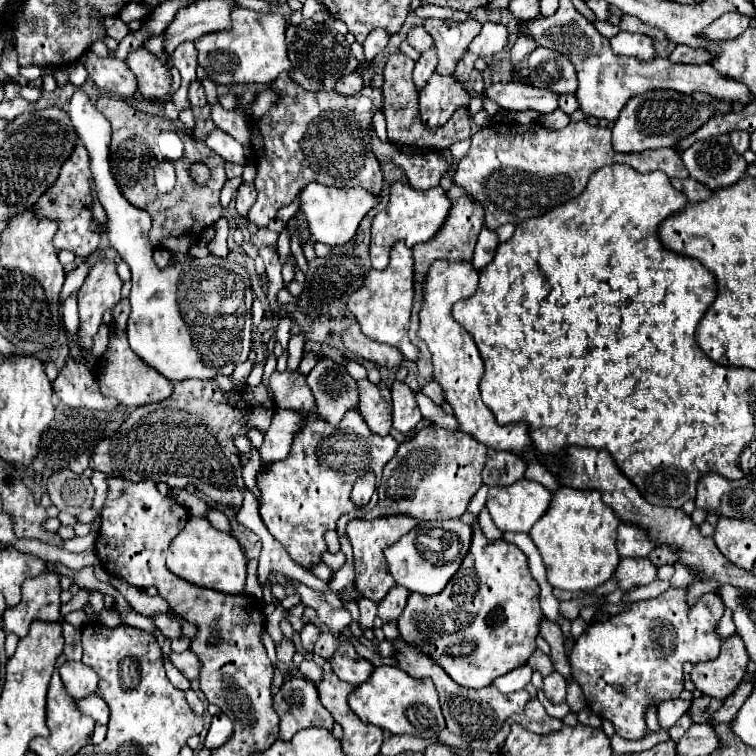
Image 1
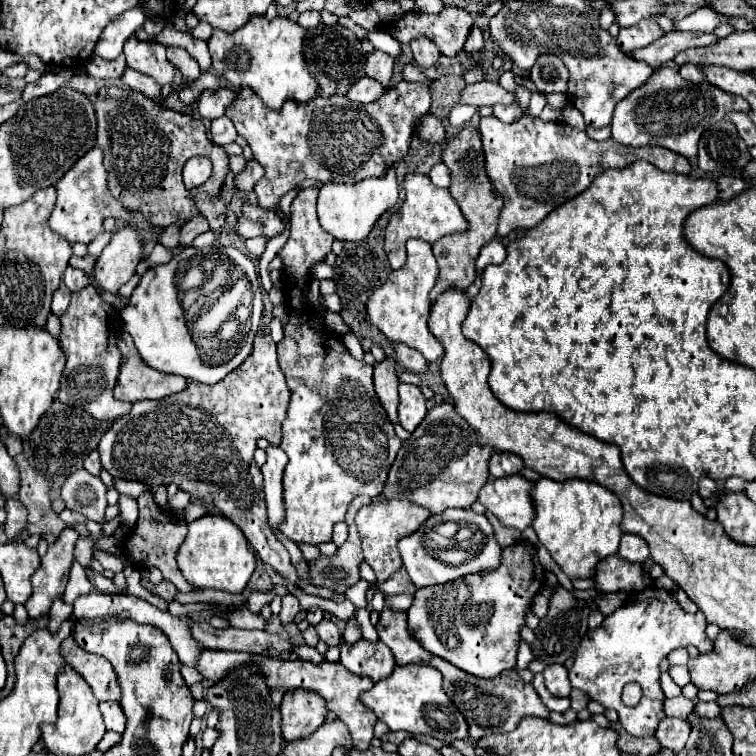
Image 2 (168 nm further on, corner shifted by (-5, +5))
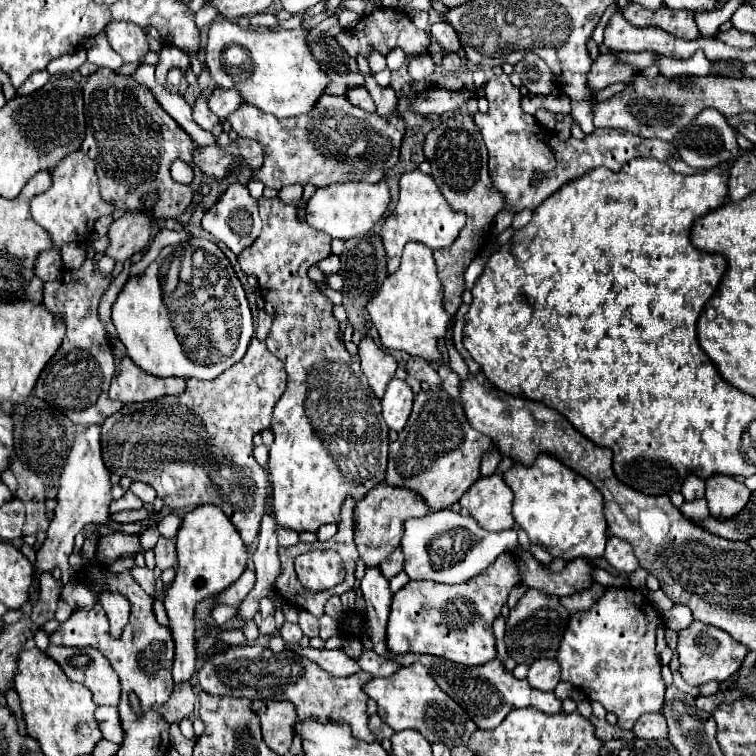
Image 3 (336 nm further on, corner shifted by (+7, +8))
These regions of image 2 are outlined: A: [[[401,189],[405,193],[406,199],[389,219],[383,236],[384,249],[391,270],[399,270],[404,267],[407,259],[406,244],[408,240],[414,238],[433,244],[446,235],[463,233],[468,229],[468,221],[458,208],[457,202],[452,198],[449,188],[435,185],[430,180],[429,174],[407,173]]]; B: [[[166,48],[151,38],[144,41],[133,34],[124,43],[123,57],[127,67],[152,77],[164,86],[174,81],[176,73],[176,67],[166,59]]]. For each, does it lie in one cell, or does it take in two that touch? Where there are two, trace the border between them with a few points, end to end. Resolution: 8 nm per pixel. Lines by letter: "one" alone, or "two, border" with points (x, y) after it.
A: one
B: one

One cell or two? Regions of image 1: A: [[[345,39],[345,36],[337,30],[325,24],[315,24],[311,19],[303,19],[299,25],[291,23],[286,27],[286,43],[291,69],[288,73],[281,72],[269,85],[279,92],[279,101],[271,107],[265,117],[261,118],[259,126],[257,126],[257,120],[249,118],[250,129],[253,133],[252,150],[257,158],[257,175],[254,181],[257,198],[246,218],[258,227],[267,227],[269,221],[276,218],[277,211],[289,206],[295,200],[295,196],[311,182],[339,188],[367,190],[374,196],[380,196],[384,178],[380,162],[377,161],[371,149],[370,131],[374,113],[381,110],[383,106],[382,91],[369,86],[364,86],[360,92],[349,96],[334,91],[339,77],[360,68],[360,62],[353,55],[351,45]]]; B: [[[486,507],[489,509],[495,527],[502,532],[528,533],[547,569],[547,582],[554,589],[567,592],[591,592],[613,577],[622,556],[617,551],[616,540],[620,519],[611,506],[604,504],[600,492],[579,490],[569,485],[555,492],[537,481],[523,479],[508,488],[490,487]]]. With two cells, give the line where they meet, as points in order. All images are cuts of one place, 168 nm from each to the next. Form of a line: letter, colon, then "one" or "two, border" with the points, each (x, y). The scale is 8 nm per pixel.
A: two, border (288, 73), (292, 79), (308, 90), (333, 90)
B: two, border (553, 492), (548, 507), (528, 533)

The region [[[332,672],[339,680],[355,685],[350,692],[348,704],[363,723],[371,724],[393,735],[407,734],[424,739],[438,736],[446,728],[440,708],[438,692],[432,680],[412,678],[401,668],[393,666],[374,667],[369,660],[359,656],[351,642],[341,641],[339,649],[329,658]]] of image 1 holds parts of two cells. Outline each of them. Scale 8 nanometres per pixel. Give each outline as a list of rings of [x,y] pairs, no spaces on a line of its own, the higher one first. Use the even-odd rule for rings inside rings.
[[[341,641],[339,649],[329,658],[332,672],[339,680],[358,686],[369,679],[374,666],[369,660],[359,656],[351,642]]]
[[[390,665],[374,667],[369,679],[350,692],[348,704],[363,723],[388,730],[393,735],[407,734],[432,739],[446,728],[438,692],[432,680],[420,681],[401,668]]]

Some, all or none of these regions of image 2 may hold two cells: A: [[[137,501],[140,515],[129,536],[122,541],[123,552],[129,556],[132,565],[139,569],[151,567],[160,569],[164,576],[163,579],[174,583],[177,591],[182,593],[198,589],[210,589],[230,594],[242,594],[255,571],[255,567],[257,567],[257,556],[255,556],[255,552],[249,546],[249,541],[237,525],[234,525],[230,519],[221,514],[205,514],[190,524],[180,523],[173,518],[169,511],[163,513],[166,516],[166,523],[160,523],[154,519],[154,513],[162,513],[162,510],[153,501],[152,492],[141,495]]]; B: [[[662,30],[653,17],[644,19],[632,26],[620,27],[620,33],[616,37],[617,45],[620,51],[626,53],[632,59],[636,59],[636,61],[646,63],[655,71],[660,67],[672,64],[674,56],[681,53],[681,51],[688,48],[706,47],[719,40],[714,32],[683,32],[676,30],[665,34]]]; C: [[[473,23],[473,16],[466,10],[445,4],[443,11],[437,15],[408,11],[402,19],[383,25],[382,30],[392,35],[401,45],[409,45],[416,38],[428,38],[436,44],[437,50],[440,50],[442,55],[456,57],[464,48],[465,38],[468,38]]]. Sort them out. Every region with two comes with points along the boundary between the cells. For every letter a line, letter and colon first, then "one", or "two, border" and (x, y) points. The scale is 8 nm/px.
A: two, border (187, 524), (185, 538), (175, 558), (183, 577), (193, 589)
B: two, border (665, 34), (645, 46), (626, 53)
C: one

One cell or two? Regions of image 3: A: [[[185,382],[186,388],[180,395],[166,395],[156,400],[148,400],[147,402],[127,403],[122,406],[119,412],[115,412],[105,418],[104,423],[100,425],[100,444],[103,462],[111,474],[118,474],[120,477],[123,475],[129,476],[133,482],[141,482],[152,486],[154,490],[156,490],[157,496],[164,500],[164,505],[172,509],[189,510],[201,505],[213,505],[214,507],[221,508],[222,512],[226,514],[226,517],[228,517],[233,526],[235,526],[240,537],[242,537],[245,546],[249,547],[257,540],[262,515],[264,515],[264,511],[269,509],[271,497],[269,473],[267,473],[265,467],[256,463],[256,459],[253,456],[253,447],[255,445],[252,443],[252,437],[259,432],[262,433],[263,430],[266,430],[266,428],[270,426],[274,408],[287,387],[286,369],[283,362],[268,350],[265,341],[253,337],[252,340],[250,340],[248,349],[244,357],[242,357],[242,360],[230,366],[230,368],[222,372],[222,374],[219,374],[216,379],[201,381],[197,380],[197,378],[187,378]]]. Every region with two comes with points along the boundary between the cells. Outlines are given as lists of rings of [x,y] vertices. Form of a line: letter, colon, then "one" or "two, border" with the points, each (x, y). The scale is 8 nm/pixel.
A: one

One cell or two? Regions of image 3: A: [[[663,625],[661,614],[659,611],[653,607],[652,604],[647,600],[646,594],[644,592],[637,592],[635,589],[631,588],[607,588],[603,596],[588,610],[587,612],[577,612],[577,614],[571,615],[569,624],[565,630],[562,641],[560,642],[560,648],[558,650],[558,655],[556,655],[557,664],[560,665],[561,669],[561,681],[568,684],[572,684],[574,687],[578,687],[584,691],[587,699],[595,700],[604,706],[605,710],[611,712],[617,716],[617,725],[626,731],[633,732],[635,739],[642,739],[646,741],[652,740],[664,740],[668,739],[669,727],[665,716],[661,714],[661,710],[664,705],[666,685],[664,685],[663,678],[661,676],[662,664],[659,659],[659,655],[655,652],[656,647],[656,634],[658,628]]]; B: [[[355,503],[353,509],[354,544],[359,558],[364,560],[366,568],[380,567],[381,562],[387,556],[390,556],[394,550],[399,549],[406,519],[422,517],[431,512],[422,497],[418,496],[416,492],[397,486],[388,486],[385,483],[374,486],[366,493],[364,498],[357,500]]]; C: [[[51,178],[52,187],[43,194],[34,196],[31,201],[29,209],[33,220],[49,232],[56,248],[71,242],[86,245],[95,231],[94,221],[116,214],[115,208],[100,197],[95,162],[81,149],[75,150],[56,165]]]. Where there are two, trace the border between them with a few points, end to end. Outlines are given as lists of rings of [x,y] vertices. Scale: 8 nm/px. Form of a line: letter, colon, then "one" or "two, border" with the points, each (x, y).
A: two, border (660, 712), (644, 713), (630, 730)
B: one
C: one

